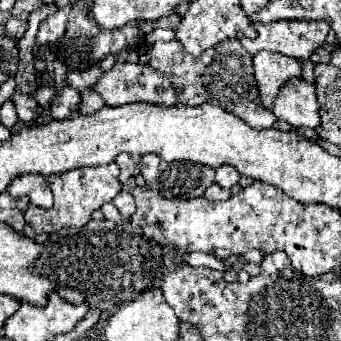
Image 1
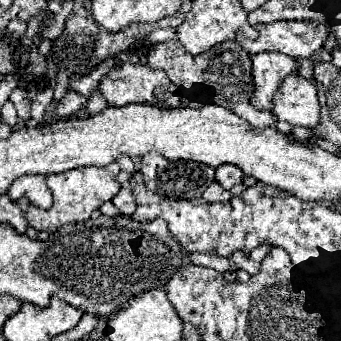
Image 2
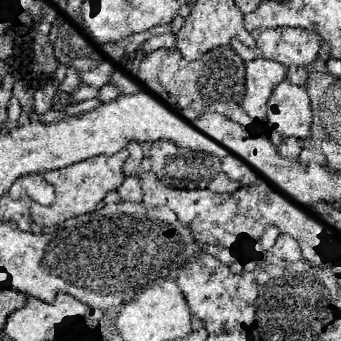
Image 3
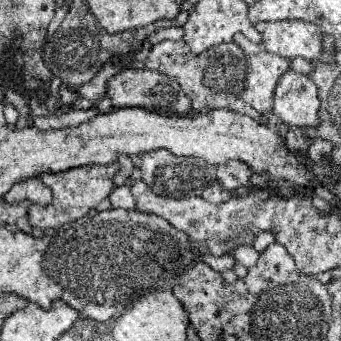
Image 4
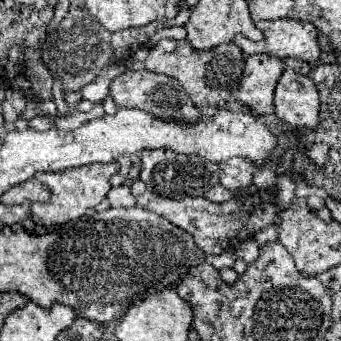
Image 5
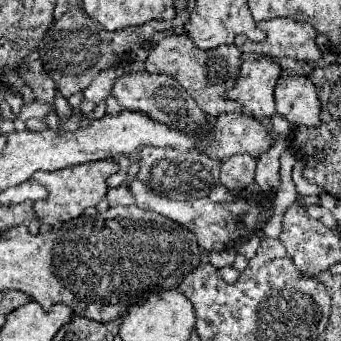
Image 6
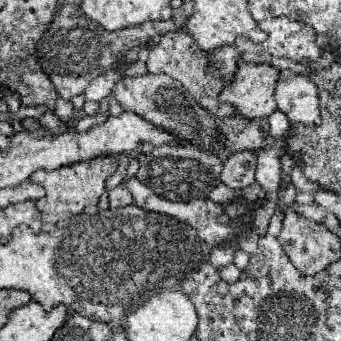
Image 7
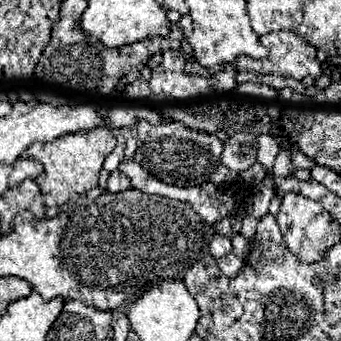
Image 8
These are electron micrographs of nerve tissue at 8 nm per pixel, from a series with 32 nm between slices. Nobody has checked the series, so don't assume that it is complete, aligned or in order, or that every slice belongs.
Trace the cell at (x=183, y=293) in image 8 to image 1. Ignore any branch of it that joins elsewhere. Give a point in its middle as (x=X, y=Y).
(x=138, y=330)

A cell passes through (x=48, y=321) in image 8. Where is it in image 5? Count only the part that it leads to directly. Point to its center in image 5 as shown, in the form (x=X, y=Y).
(x=29, y=331)

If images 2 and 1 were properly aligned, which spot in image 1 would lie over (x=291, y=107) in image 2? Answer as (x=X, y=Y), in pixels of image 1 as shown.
(x=291, y=107)

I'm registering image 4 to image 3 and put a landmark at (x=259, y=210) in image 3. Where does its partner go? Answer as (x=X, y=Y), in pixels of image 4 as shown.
(x=251, y=221)

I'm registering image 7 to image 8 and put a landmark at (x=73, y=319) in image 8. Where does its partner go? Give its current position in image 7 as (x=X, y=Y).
(x=74, y=328)

